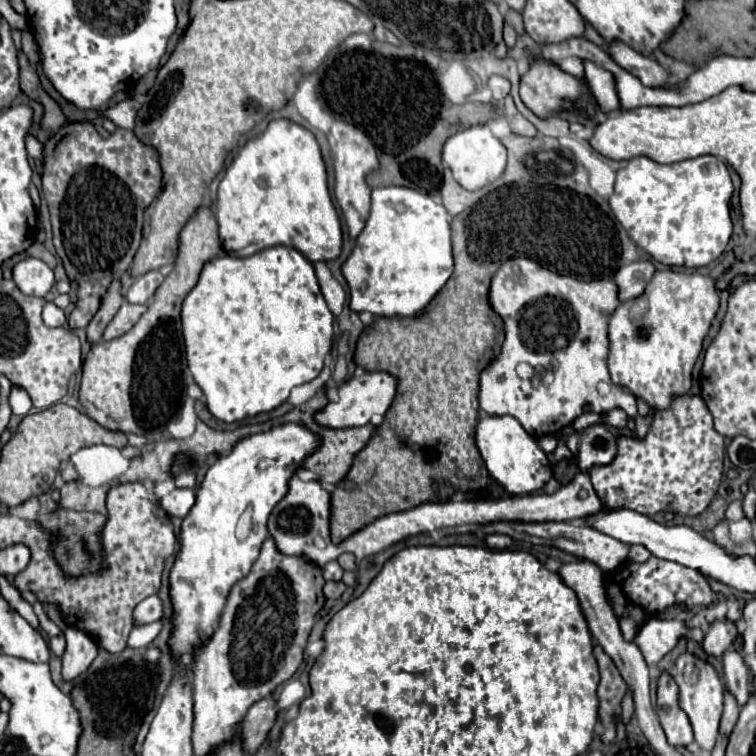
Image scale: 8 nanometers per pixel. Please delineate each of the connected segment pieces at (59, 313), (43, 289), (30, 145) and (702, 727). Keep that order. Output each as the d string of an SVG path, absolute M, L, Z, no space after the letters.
M47 302L45 308L43 308L43 322L45 322L47 326L55 328L55 326L63 326L63 324L67 322L67 318L65 318L63 310L59 310L53 302Z
M25 258L13 268L13 280L21 292L31 296L45 296L53 284L55 276L53 270L37 258Z
M27 136L27 154L35 160L43 160L43 144L35 136Z
M691 656L691 662L685 662L685 666L679 668L679 676L675 676L675 682L679 686L679 706L689 716L689 722L695 732L695 742L705 750L711 750L719 734L719 720L723 712L723 694L725 694L725 686L717 670L707 660Z

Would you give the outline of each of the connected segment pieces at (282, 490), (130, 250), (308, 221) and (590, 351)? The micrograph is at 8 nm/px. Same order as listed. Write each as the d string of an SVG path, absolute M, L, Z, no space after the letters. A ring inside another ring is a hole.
M283 424L269 432L239 440L227 456L219 456L207 470L207 476L197 490L195 506L183 520L181 550L171 570L175 616L169 644L179 662L183 654L191 654L195 646L217 628L231 586L249 574L263 540L269 536L267 518L271 510L285 498L289 480L319 446L321 436L303 424ZM249 506L253 510L253 530L245 540L237 540L237 522Z
M69 122L45 144L43 194L51 214L53 244L63 260L63 268L71 280L79 282L79 300L69 316L71 330L85 328L99 308L99 300L107 286L123 276L131 266L133 256L141 244L143 214L163 190L163 170L159 154L153 146L141 142L133 130L117 128L109 138L99 136L91 122Z
M273 120L267 130L263 134L259 134L257 138L249 140L241 150L239 154L233 158L231 166L227 168L225 172L225 178L221 180L219 184L219 192L217 192L217 210L215 210L215 218L217 218L217 224L219 224L219 238L223 242L223 250L229 254L229 256L253 256L255 252L259 250L265 250L265 248L271 248L271 246L291 246L295 250L299 250L307 260L311 262L317 262L317 260L335 260L339 258L341 254L341 224L339 224L339 216L337 216L337 210L331 202L331 196L329 196L329 190L327 190L327 172L325 172L325 164L323 164L323 158L321 158L321 150L319 150L319 144L315 140L315 136L305 130L303 126L297 126L289 120Z
M513 258L503 262L493 276L489 302L505 322L505 342L501 356L481 372L479 404L487 416L513 416L535 438L571 426L583 414L585 402L593 406L595 414L621 408L631 420L637 418L637 400L613 386L607 372L607 322L621 304L611 280L581 282L573 276L557 276L529 258ZM521 362L535 368L527 380L517 376ZM599 384L607 384L609 394L603 396Z

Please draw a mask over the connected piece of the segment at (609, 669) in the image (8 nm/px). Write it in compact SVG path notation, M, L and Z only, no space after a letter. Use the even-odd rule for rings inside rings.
M595 646L595 658L599 662L601 670L601 684L599 684L599 716L605 724L605 730L601 734L603 742L611 742L615 738L615 718L621 714L621 700L627 692L627 684L617 672L613 660L605 656L601 648Z

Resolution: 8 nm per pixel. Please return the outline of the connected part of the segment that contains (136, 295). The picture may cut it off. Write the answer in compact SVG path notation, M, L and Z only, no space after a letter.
M151 270L143 276L139 276L133 286L127 292L127 300L131 304L147 304L151 300L151 296L155 294L155 290L161 286L163 282L163 274L159 270Z

